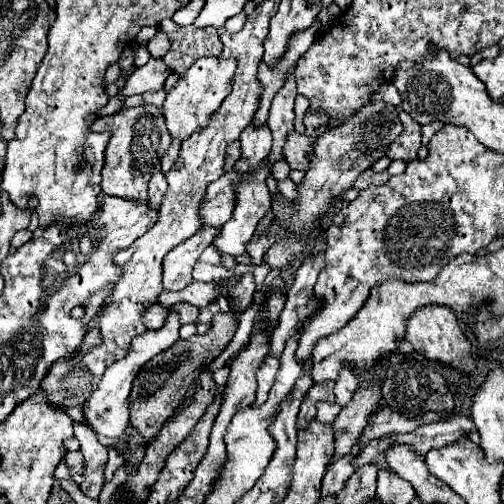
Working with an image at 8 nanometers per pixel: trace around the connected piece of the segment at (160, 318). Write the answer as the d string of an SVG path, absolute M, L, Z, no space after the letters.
M153 303L153 305L147 307L147 311L143 313L143 325L145 325L147 329L159 329L159 327L165 323L167 315L169 315L169 309L161 307L159 303Z

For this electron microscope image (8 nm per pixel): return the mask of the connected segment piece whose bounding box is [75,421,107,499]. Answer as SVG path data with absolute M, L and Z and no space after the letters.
M81 421L75 423L75 437L81 443L81 453L85 459L85 471L83 471L85 481L79 485L79 489L83 495L91 499L99 499L103 487L103 471L107 465L107 451L97 441L95 433Z

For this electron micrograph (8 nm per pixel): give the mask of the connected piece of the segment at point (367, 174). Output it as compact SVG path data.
M369 169L369 171L363 171L363 173L357 177L355 189L367 189L369 185L383 185L387 179L389 179L389 173L387 173L387 171L375 173L373 169Z

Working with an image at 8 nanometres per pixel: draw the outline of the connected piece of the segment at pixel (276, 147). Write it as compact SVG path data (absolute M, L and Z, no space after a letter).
M289 77L283 85L283 89L275 95L273 105L271 105L271 113L269 113L269 129L273 133L273 149L269 155L269 165L277 159L283 159L283 143L287 133L293 133L293 121L295 121L295 111L293 111L293 103L297 97L297 87L295 87L295 79Z

